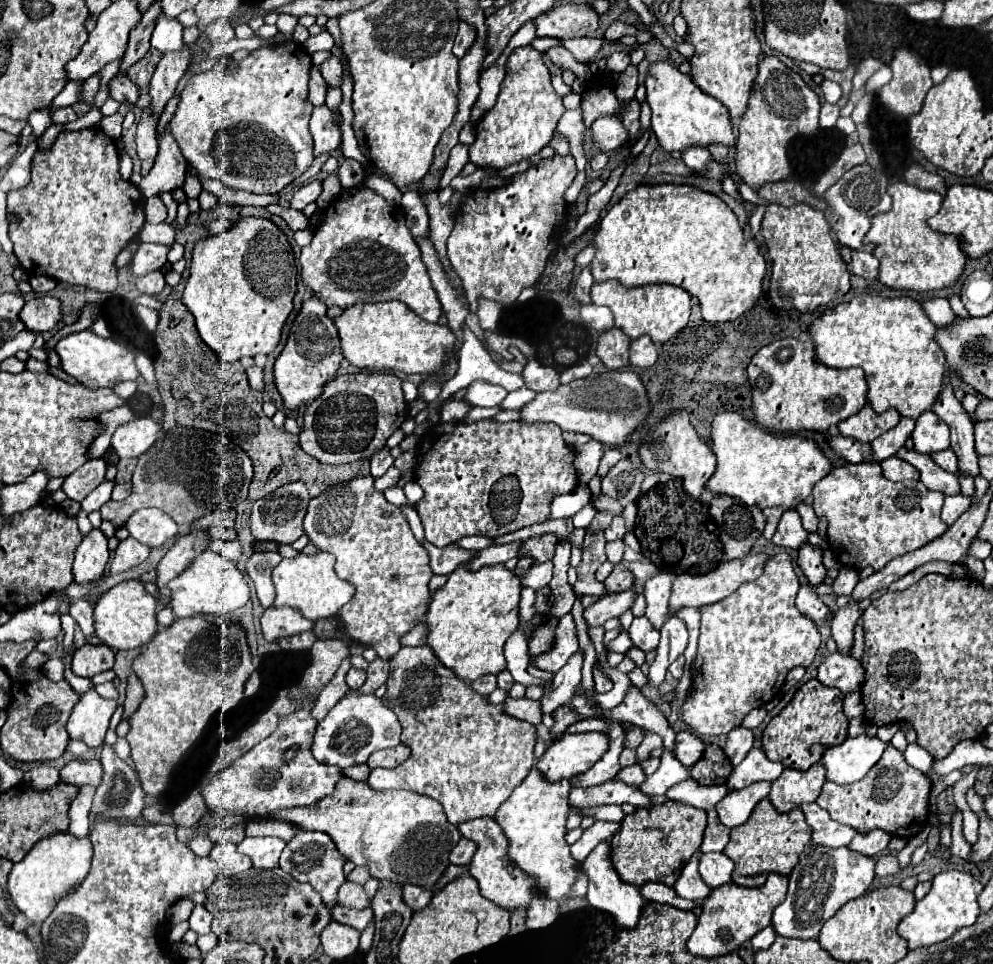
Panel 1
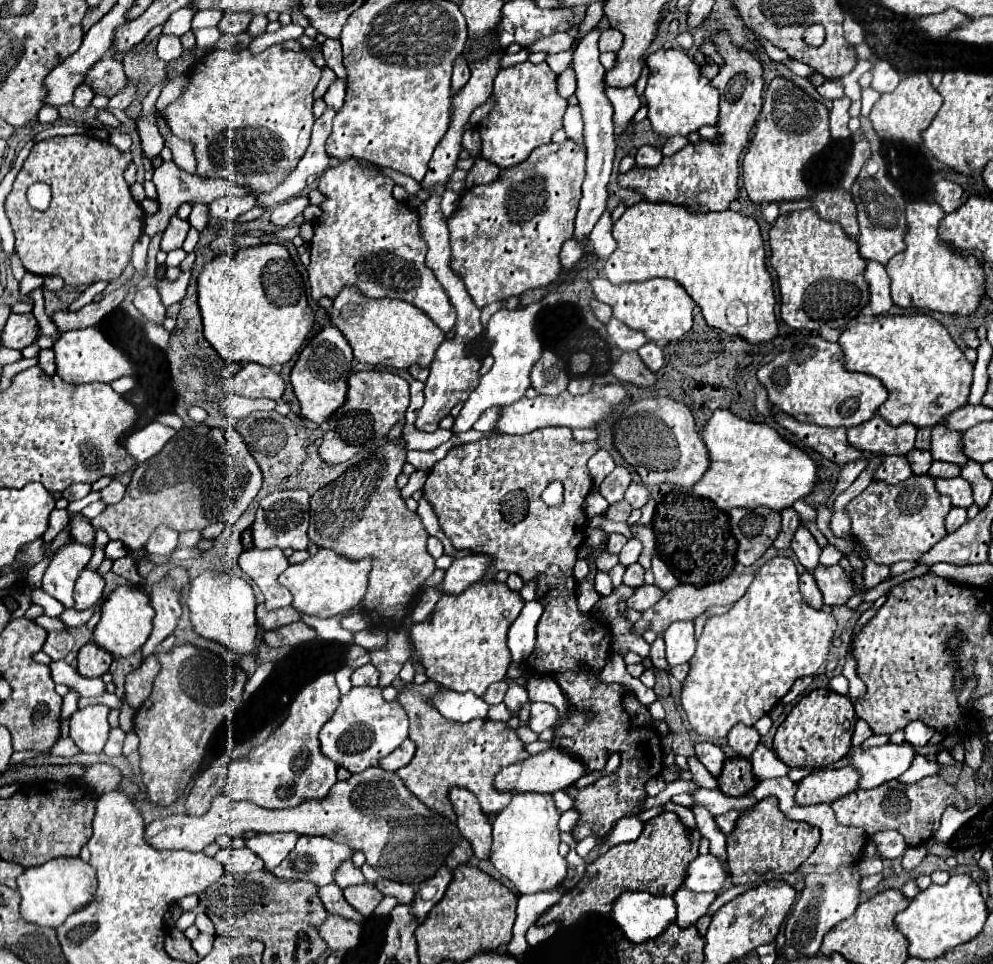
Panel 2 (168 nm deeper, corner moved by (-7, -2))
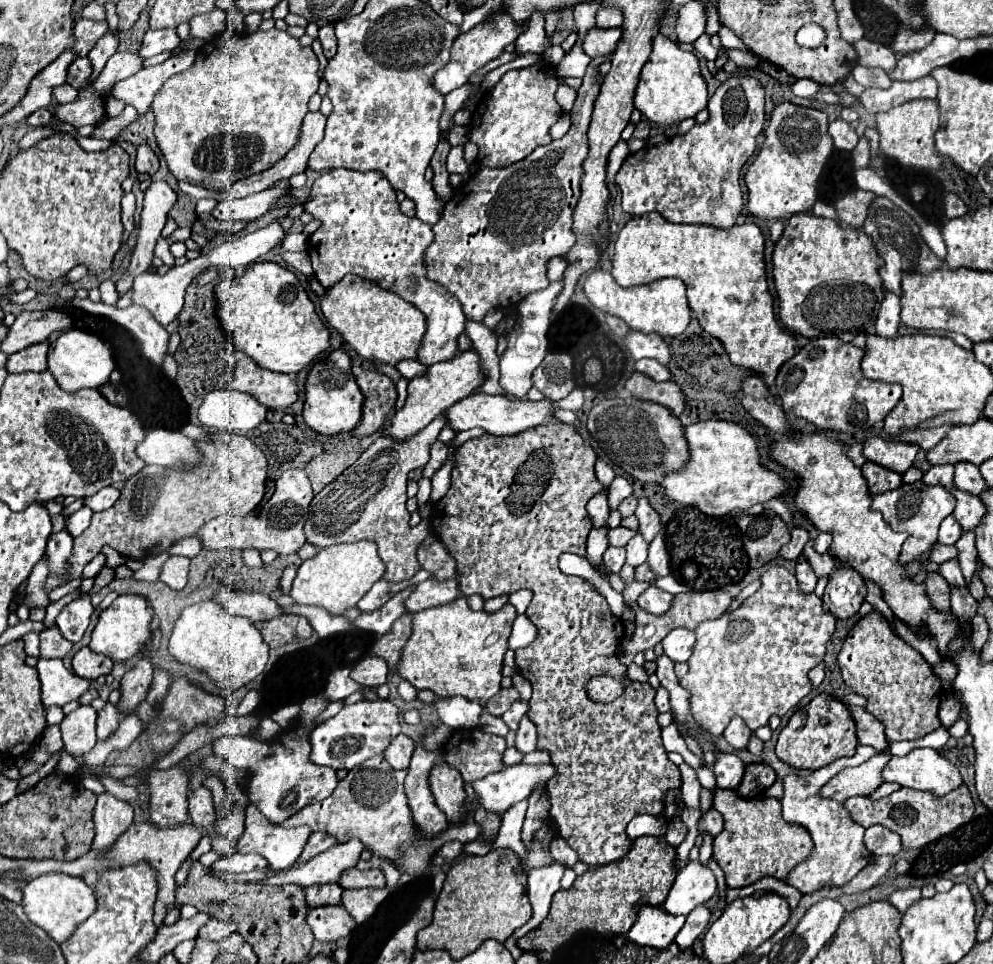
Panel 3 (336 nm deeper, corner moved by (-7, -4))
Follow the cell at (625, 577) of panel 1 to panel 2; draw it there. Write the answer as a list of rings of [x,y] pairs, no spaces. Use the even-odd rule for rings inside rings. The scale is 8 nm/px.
[[[631,564],[627,566],[627,572],[623,576],[623,584],[625,586],[631,586],[631,588],[637,588],[637,586],[643,586],[643,566],[641,564]]]

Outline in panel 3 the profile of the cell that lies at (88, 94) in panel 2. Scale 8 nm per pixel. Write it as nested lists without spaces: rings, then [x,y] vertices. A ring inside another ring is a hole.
[[[61,84],[59,88],[53,88],[53,96],[59,104],[65,104],[65,102],[71,102],[77,98],[77,90],[69,84]]]

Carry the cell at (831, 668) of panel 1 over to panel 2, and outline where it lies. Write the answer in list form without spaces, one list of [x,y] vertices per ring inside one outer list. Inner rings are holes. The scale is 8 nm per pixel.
[[[835,674],[833,678],[829,678],[829,688],[831,688],[833,692],[847,694],[847,690],[849,690],[849,682],[847,682],[847,678],[845,678],[843,674]]]

